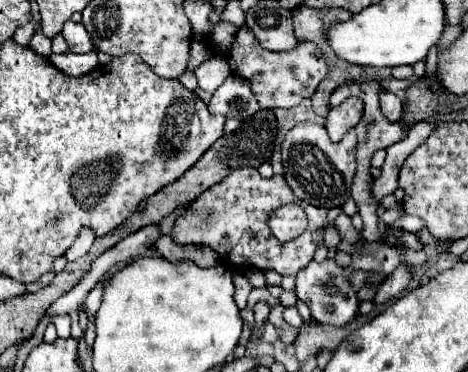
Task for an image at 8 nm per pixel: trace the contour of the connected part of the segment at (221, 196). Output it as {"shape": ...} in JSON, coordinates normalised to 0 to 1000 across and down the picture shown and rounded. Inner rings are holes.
{"shape":[[[504,452],[496,457],[474,489],[432,516],[419,538],[402,548],[402,565],[380,586],[368,613],[368,645],[376,656],[432,656],[449,661],[474,694],[474,710],[487,715],[543,715],[556,726],[590,726],[603,742],[632,742],[645,720],[654,720],[667,694],[671,672],[692,656],[692,618],[697,618],[697,565],[632,538],[624,527],[607,473],[585,468],[581,478],[564,478],[551,468],[547,452]],[[611,548],[637,548],[650,559],[658,608],[650,629],[620,651],[598,651],[577,608],[573,591],[585,565]]]}

